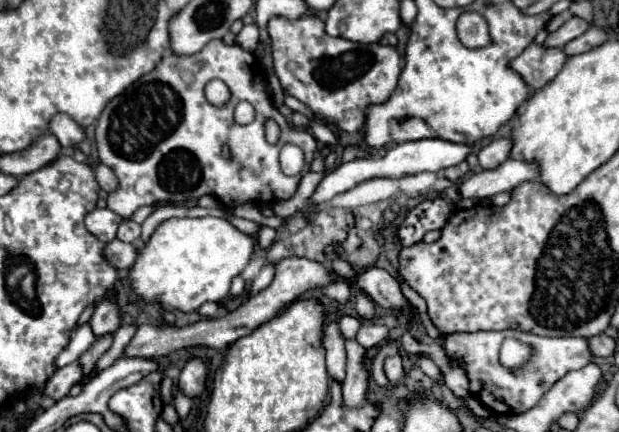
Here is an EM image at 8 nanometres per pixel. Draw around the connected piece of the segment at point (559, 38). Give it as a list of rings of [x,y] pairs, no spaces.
[[[571,17],[563,27],[559,27],[555,33],[551,33],[543,45],[545,47],[563,47],[563,45],[567,45],[567,41],[583,35],[589,27],[591,27],[589,21],[585,21],[581,17]]]

